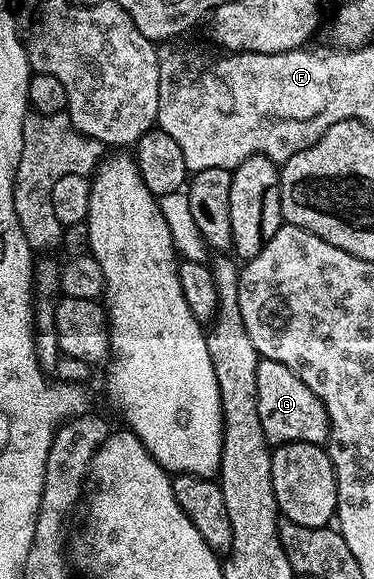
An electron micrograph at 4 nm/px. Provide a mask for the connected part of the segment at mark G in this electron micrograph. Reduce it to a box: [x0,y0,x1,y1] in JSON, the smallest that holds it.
[257,358,330,446]

